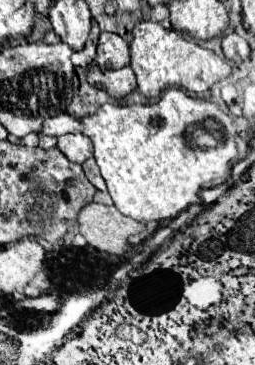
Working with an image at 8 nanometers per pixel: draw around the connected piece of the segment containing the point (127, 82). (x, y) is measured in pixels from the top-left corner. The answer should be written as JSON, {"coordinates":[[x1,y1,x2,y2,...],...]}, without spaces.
{"coordinates":[[97,66,87,70,87,82,99,90,105,90,113,98,123,98,137,88,135,74,131,66,119,70,101,70]]}

